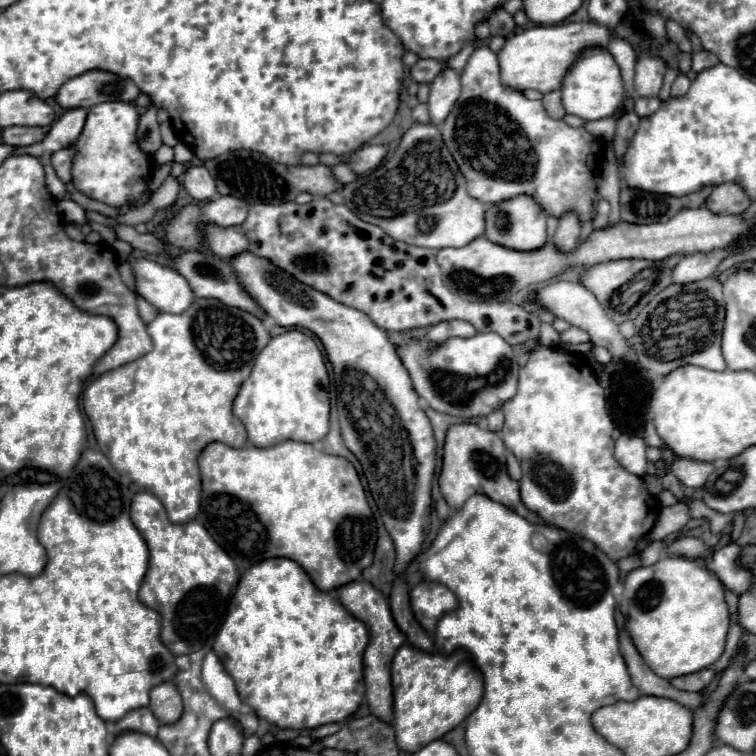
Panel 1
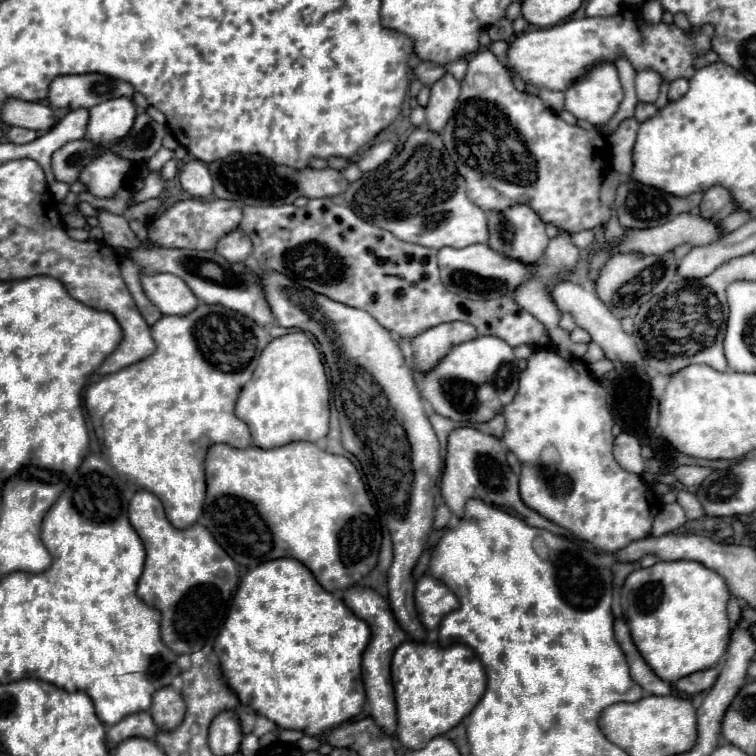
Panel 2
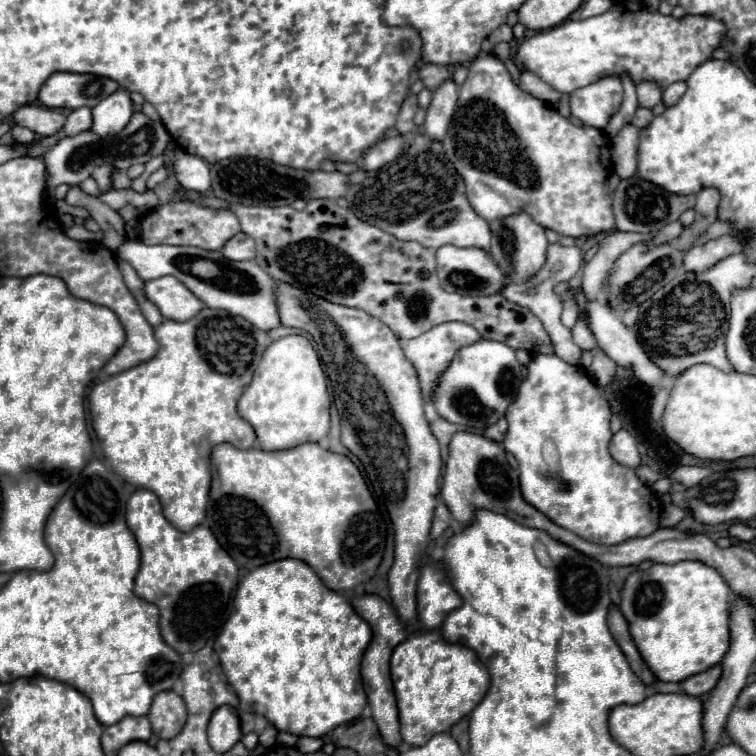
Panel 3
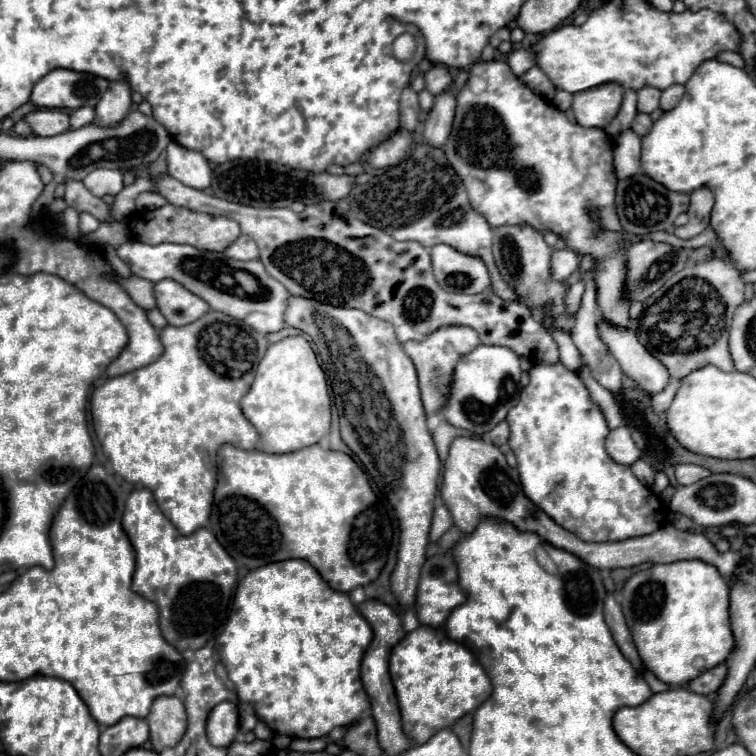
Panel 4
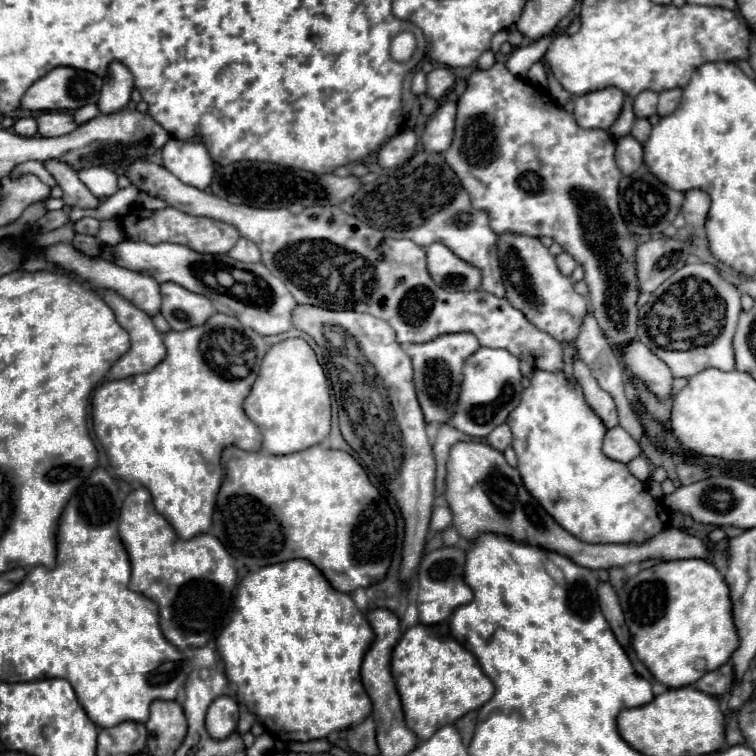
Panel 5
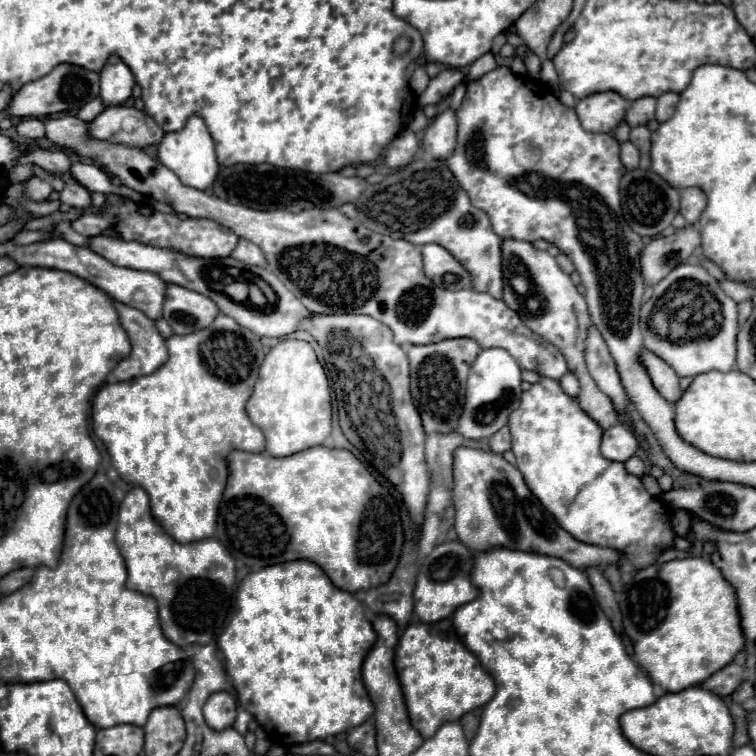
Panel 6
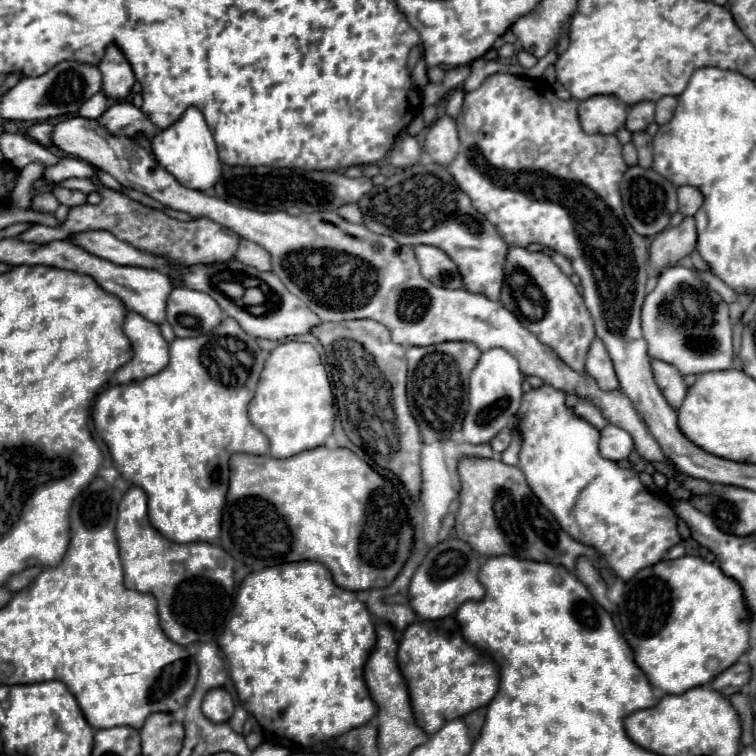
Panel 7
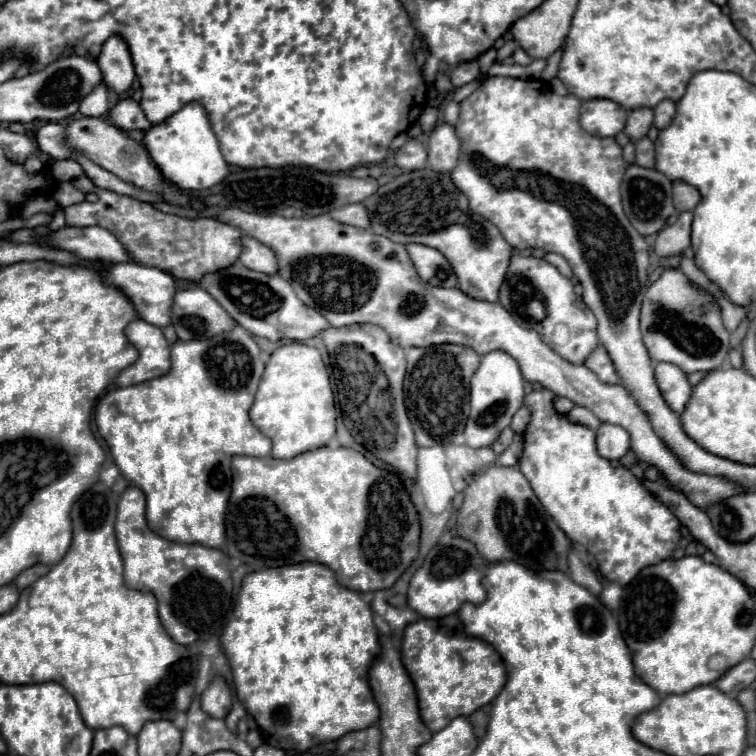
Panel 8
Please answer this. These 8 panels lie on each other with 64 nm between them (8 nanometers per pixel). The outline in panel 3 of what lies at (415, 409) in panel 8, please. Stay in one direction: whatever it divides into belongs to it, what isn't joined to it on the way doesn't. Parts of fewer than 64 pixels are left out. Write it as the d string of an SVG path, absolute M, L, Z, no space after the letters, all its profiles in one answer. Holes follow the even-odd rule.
M446 322L446 324L440 324L440 326L432 328L432 330L428 330L426 334L422 334L422 336L418 336L414 340L408 340L404 352L406 352L406 358L414 364L416 372L418 372L424 400L432 398L440 376L444 374L444 370L448 368L448 364L452 362L456 352L460 348L464 348L464 346L470 346L470 344L478 342L478 340L480 340L480 334L470 324L464 324L464 322Z

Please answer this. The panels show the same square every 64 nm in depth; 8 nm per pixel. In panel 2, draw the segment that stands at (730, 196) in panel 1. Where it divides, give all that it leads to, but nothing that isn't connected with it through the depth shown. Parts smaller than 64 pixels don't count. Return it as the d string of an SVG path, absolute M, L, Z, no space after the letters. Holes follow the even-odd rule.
M712 186L704 192L700 202L700 216L712 222L718 222L726 216L730 216L736 210L736 204L730 196L730 192L722 186Z

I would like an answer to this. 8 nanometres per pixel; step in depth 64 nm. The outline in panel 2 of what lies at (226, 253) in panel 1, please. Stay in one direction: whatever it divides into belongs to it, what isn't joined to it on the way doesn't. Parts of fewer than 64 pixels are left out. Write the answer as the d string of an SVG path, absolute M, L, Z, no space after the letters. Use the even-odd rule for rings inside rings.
M236 230L220 240L216 252L228 262L244 262L252 256L252 240L242 230Z

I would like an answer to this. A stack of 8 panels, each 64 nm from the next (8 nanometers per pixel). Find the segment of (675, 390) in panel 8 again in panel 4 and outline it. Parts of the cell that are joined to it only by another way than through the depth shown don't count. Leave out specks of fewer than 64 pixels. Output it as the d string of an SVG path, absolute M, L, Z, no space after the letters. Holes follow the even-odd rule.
M598 322L600 336L616 356L622 372L632 378L646 394L658 394L670 382L670 374L638 340L634 330L612 328L608 322Z

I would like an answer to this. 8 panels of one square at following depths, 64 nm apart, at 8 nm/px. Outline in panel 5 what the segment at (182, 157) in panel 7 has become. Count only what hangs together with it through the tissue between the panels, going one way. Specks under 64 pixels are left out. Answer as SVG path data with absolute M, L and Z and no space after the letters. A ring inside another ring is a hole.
M170 138L162 148L162 162L184 184L206 190L214 176L214 162L202 138Z

